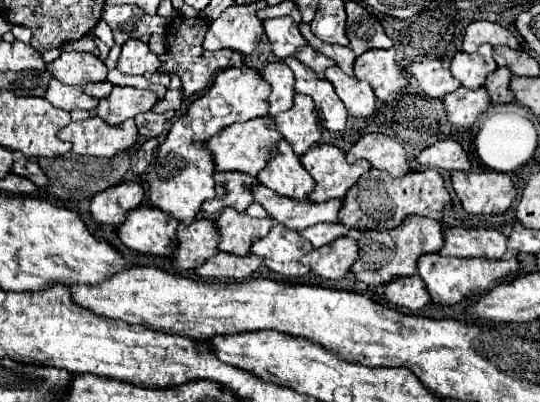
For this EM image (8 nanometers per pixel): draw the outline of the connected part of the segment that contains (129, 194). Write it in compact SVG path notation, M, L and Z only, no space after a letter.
M121 182L99 192L91 200L91 216L99 224L121 224L129 210L143 202L143 188L135 182Z

